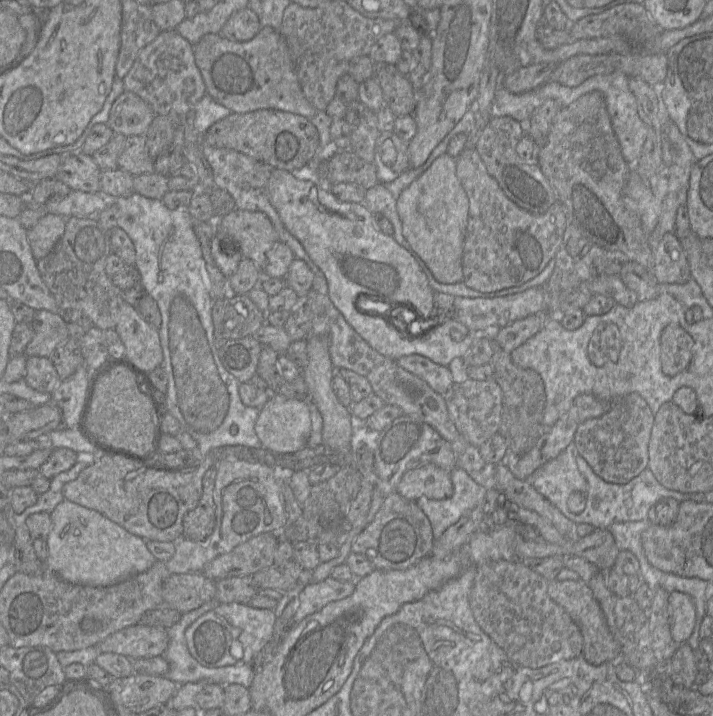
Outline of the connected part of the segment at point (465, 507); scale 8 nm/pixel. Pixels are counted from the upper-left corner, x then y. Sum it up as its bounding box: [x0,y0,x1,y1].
[415,468,486,540]

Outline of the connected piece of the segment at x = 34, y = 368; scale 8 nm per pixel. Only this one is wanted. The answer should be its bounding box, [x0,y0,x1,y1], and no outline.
[24,356,59,393]

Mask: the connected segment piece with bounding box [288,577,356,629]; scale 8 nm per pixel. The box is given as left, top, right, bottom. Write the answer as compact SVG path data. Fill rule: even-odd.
M331 577L305 586L300 593L299 607L288 621L288 629L308 615L321 610L328 603L350 596L354 592L355 586L355 581L339 581Z

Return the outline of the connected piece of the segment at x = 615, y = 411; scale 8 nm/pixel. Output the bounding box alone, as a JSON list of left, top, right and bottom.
[572,393,654,484]

